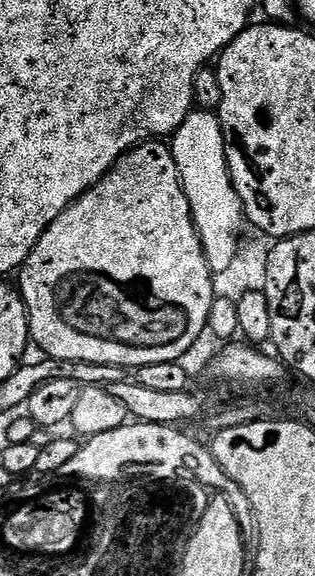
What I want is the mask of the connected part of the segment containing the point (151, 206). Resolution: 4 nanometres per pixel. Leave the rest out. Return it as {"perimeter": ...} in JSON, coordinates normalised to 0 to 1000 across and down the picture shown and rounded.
{"perimeter":[[[467,247],[460,250],[435,250],[429,257],[413,259],[400,269],[378,274],[359,292],[333,309],[317,316],[305,316],[298,326],[286,326],[241,351],[229,351],[229,358],[216,358],[216,365],[203,365],[203,372],[190,372],[190,378],[178,378],[178,385],[165,385],[165,392],[152,392],[152,399],[140,399],[140,406],[127,413],[127,420],[114,420],[114,427],[102,434],[102,441],[83,450],[79,458],[63,467],[63,481],[70,479],[70,493],[63,491],[63,505],[70,521],[83,528],[83,543],[95,554],[95,587],[98,592],[162,625],[238,625],[241,628],[305,628],[308,632],[340,632],[343,635],[381,635],[403,642],[435,642],[444,637],[470,637],[489,630],[546,630],[575,627],[587,620],[594,608],[613,601],[629,587],[657,575],[654,561],[660,559],[660,538],[673,538],[673,524],[686,512],[679,502],[683,481],[673,477],[660,455],[648,448],[648,434],[641,422],[629,411],[629,401],[616,391],[610,378],[610,365],[597,358],[597,344],[584,337],[584,323],[571,316],[571,295],[559,295],[559,274],[546,274],[537,255],[514,247]]]}

